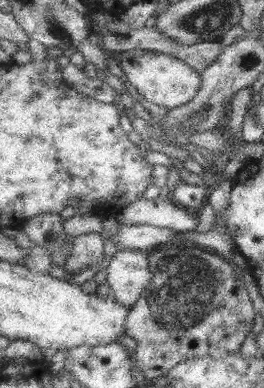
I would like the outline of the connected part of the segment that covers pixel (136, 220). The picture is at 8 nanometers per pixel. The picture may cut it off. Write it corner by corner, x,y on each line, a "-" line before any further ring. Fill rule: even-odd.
171,197
138,199
123,209
117,221
130,225
153,225
178,232
194,231
198,219
185,212
185,207
171,200

